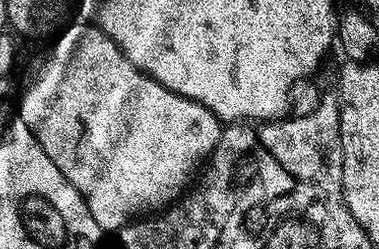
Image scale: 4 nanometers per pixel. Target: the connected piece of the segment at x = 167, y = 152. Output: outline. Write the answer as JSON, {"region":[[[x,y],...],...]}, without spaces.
{"region":[[[80,25],[74,26],[73,29],[67,29],[65,28],[51,42],[53,45],[52,50],[48,53],[48,58],[41,63],[40,70],[33,75],[32,82],[25,87],[24,94],[20,97],[18,115],[24,120],[26,127],[32,129],[32,134],[36,136],[38,143],[42,143],[46,155],[50,155],[50,159],[54,159],[54,167],[58,167],[58,171],[62,171],[62,175],[66,175],[66,179],[70,179],[70,183],[74,183],[74,187],[78,187],[86,207],[90,207],[90,215],[94,215],[94,223],[98,223],[100,230],[119,231],[137,219],[159,214],[185,196],[186,190],[189,188],[188,180],[192,176],[194,176],[193,178],[197,176],[198,170],[211,158],[216,145],[220,142],[222,122],[209,109],[202,107],[202,103],[191,101],[166,87],[162,87],[162,83],[158,83],[154,78],[145,75],[138,67],[134,67],[134,63],[130,63],[130,59],[126,59],[126,55],[122,55],[118,43],[114,43],[114,39],[106,36],[101,29],[95,27],[83,29]]]}

